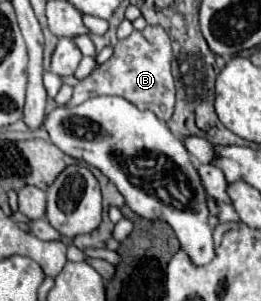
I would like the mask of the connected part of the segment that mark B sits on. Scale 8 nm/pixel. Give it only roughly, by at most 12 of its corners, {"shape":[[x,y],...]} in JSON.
{"shape":[[147,25],[73,87],[121,95],[167,121],[175,107],[171,41]]}

